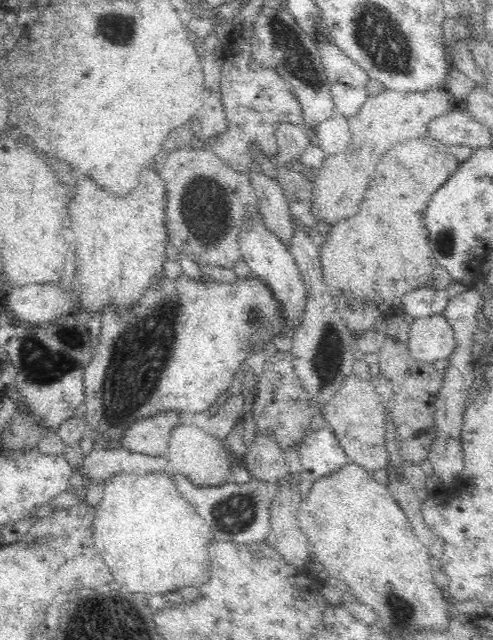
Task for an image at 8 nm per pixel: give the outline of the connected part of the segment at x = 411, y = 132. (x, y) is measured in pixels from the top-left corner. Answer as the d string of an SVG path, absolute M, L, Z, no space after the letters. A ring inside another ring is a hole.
M443 87L432 88L426 92L398 92L385 89L380 94L369 94L363 108L352 118L348 118L351 141L341 153L327 155L322 166L317 168L312 179L311 213L317 222L336 224L342 218L354 216L360 206L368 180L374 176L372 168L380 156L401 141L426 136L429 122L450 110L458 108L455 99ZM346 198L346 200L338 200Z

